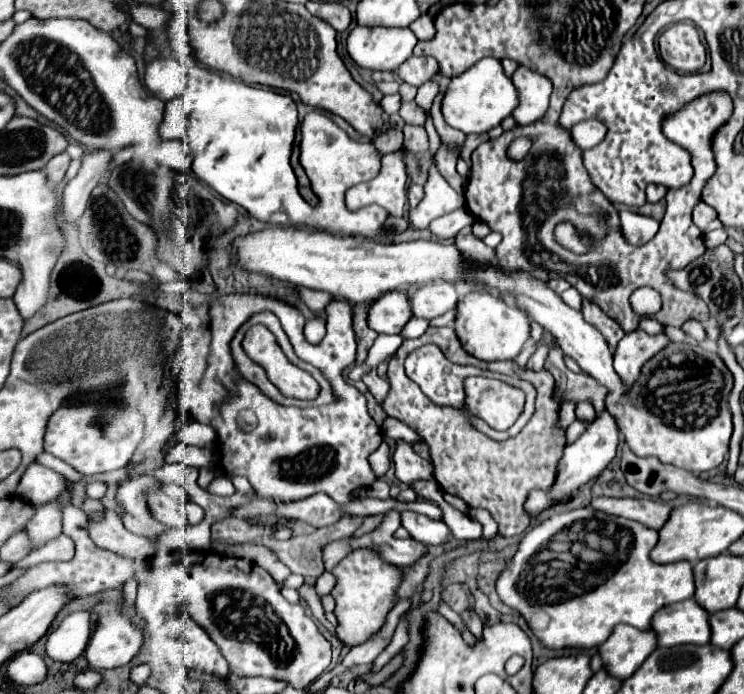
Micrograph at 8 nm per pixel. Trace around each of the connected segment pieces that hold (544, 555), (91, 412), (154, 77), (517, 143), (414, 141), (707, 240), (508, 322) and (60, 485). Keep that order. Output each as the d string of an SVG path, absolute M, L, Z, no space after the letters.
M594 508L560 512L526 532L510 566L500 574L496 590L506 606L526 618L536 638L546 648L598 648L608 640L614 626L630 624L638 630L650 630L652 616L662 606L694 596L692 564L686 560L672 564L652 562L650 552L656 542L658 530L638 524L636 520L610 516Z
M118 400L62 404L48 420L44 450L70 464L74 470L80 468L84 476L124 468L142 440L144 416L122 402L120 410L122 414L118 414Z
M156 58L146 64L144 84L156 98L164 102L180 96L186 88L186 80L186 66L172 58Z
M514 140L510 144L510 156L514 156L514 160L522 160L522 156L526 156L528 150L530 150L530 140Z
M404 126L404 148L408 152L426 152L428 150L428 136L422 126Z
M724 228L713 230L704 237L704 243L707 249L713 249L726 242L728 234Z
M470 292L460 300L454 330L456 328L458 328L458 338L462 340L466 352L486 362L514 360L530 338L530 320L526 312L486 292Z
M32 462L18 482L16 496L26 504L32 504L34 508L38 508L50 500L56 500L64 490L66 490L66 484L62 474L38 462Z

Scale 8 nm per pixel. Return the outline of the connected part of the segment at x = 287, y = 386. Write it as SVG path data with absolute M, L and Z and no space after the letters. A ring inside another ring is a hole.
M250 326L242 340L242 348L256 364L268 372L270 382L280 388L284 396L302 400L318 396L318 382L308 372L302 372L302 368L286 360L285 354L274 340L274 334L265 326Z

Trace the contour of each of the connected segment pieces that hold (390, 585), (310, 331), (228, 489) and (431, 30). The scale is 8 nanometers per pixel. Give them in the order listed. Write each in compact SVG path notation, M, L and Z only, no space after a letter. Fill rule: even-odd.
M356 548L352 550L334 570L332 574L338 578L338 584L332 592L336 600L334 614L338 616L338 636L348 646L358 646L368 642L386 622L388 612L396 604L396 590L400 586L400 568L382 560L376 550Z
M320 318L308 320L306 326L304 326L304 334L306 334L306 340L310 344L318 344L318 340L322 340L324 334L326 334L326 322L320 320Z
M218 476L214 478L208 488L206 488L210 494L220 494L220 496L230 496L234 492L234 486L224 478L224 476Z
M422 14L416 22L410 24L412 32L418 36L418 40L432 40L436 36L436 28L434 28L434 22L430 16Z

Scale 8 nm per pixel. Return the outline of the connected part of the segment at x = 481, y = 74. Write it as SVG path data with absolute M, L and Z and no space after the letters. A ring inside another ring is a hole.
M482 58L472 68L468 68L464 74L452 78L446 96L442 100L442 112L446 122L464 132L464 134L484 134L496 126L508 116L512 116L514 108L518 106L518 90L512 84L512 80L504 74L504 68L500 60L496 58Z

